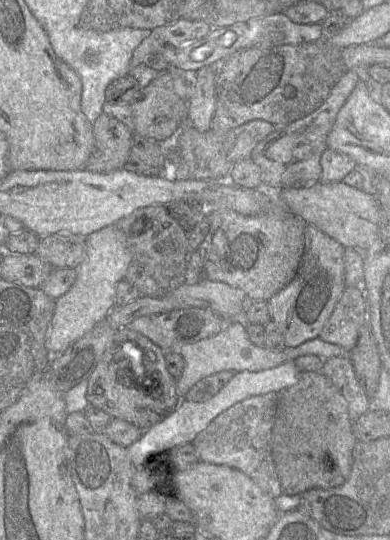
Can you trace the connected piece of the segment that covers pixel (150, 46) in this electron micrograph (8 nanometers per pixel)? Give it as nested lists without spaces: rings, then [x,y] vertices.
[[[178,18],[175,21],[154,28],[136,47],[131,58],[131,69],[140,65],[143,59],[165,47],[178,47],[189,41],[207,35],[212,28],[202,21]]]

